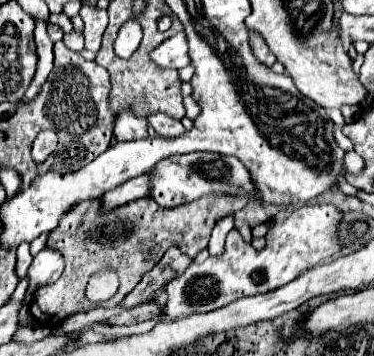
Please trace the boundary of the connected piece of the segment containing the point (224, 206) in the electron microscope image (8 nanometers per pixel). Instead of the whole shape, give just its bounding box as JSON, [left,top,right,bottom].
[30,191,256,327]

